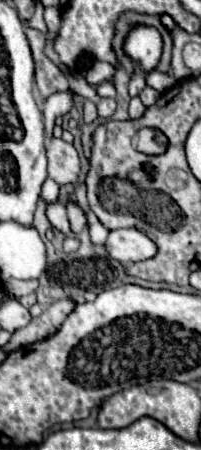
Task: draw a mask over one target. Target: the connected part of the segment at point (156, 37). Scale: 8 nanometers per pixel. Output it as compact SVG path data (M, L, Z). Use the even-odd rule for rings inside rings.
M137 24L129 30L123 42L123 52L139 66L133 70L129 80L129 94L137 96L145 88L145 78L157 68L163 52L163 36L155 26Z

